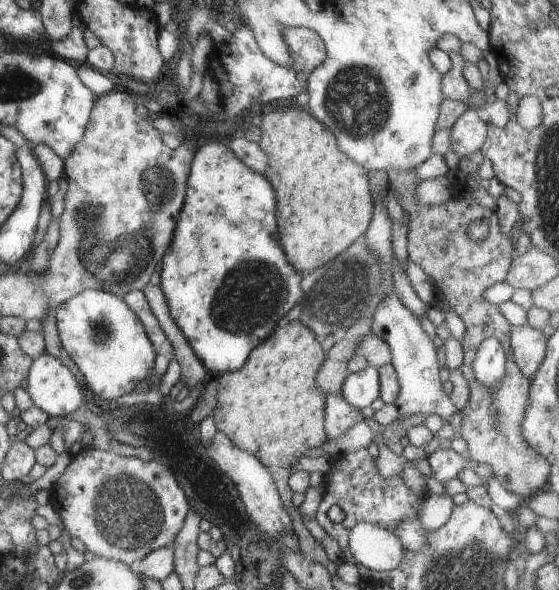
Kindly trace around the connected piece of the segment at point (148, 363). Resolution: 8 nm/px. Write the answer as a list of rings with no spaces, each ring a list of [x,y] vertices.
[[[84,290],[55,311],[55,320],[60,343],[84,376],[90,391],[107,394],[109,398],[114,399],[133,392],[136,384],[152,374],[157,356],[156,348],[148,339],[136,314],[117,295],[102,290]]]

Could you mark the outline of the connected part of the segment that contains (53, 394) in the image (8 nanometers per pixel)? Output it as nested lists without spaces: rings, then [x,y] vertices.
[[[50,354],[33,360],[26,382],[33,404],[49,417],[64,416],[85,406],[86,398],[74,374]]]

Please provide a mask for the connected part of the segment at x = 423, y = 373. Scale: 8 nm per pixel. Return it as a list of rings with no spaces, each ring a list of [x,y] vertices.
[[[394,287],[393,292],[380,304],[376,315],[373,315],[372,333],[382,337],[391,349],[393,355],[391,366],[395,369],[400,386],[396,401],[380,408],[375,412],[373,419],[384,426],[413,414],[426,416],[437,414],[446,423],[450,423],[458,408],[444,392],[438,367],[437,348],[432,338],[429,338],[422,329],[421,322],[397,298]]]

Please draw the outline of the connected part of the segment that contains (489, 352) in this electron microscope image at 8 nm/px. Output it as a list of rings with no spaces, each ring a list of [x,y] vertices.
[[[497,337],[484,339],[473,359],[473,370],[479,384],[485,388],[496,389],[506,374],[507,354]]]

